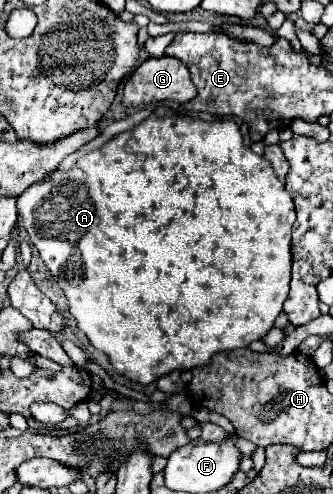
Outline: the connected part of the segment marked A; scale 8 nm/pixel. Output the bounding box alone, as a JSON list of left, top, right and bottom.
[17,114,296,384]

